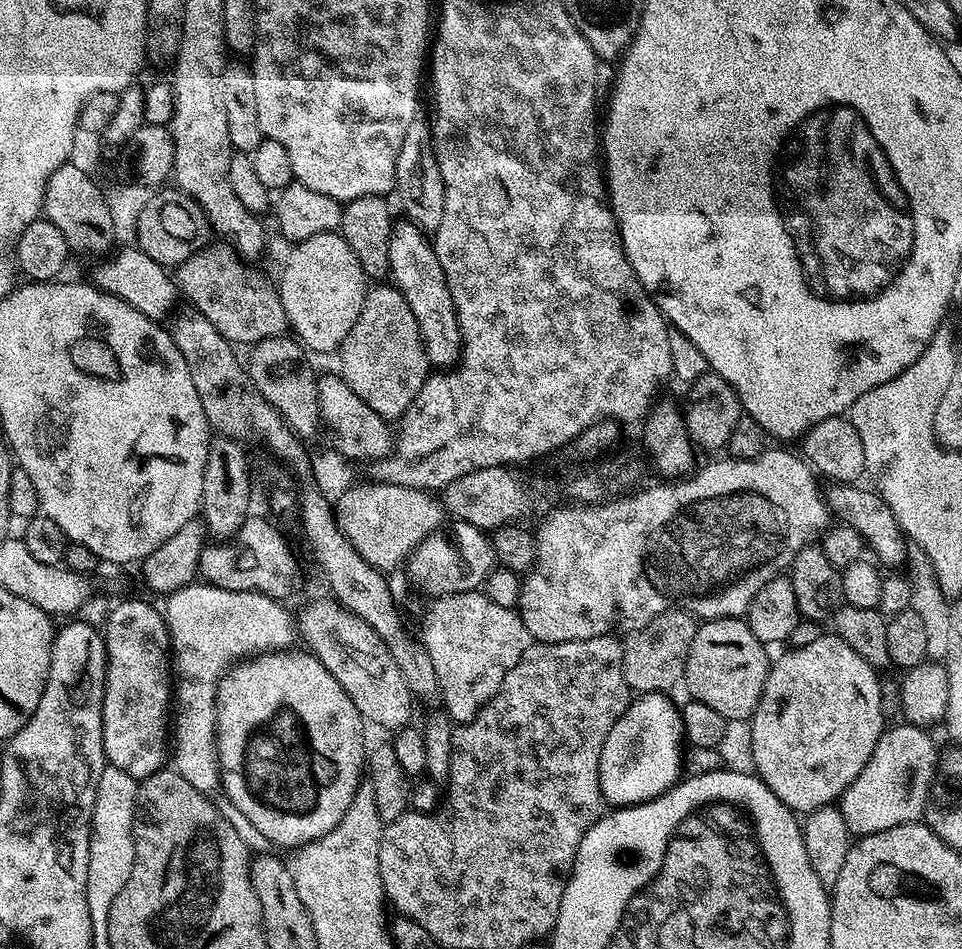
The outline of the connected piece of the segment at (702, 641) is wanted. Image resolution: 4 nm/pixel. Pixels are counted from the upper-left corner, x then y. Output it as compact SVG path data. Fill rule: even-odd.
M718 618L705 620L697 627L694 642L684 667L683 683L688 684L687 695L698 702L706 702L717 714L730 722L751 721L754 710L762 698L770 667L769 649L740 618Z

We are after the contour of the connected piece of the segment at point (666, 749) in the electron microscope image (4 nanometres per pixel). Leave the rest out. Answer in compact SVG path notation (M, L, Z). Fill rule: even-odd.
M645 692L637 695L622 714L622 718L618 718L606 734L600 759L600 789L609 805L645 804L648 800L670 791L681 779L682 749L686 744L684 727L680 721L680 708L672 705L668 698L662 692Z

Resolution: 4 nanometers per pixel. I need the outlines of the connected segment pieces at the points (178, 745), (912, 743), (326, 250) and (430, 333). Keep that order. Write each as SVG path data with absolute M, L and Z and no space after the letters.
M197 582L186 586L182 590L172 593L167 597L162 604L162 615L164 624L168 627L168 642L170 645L170 668L174 673L174 723L170 728L170 740L174 745L174 760L176 756L176 764L174 763L175 771L182 774L182 778L186 778L186 782L190 782L190 786L194 786L194 790L205 794L212 794L212 791L217 791L220 788L220 763L216 757L216 692L219 690L220 680L231 669L247 661L249 658L260 657L265 653L282 653L285 650L293 647L292 643L297 643L298 640L298 624L290 613L284 609L285 605L278 600L271 600L270 597L264 596L261 592L239 592L238 590L222 590L216 588L212 584Z
M900 722L892 727L880 733L870 762L866 762L862 774L858 774L854 782L850 782L850 786L838 801L842 818L846 818L846 826L853 837L878 834L882 830L890 830L903 824L915 824L923 817L924 809L929 807L932 786L938 776L936 744L928 737L929 733L925 729L916 728L913 724Z
M339 232L314 234L314 238L306 238L291 251L284 260L284 269L280 272L280 280L278 279L280 301L286 310L288 327L305 349L335 353L346 334L350 334L350 326L358 322L358 314L364 305L366 277L362 266L358 258L354 258L354 250L350 250L350 246Z
M396 222L392 225L388 245L391 283L402 294L406 306L410 306L414 322L418 322L418 334L422 334L422 346L429 365L436 370L451 369L460 359L460 327L446 274L442 274L442 266L436 261L433 241L418 226Z

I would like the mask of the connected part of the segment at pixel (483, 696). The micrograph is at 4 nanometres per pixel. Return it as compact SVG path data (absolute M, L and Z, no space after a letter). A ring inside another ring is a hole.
M483 591L437 596L424 618L422 643L438 674L440 700L449 721L468 724L490 703L502 686L502 678L527 650L530 637L519 611L490 602Z

